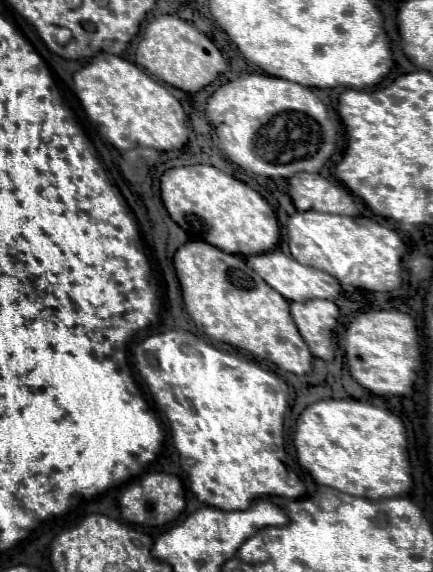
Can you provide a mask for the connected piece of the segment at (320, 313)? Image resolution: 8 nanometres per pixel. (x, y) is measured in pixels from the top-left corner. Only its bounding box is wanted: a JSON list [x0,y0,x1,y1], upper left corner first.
[290,299,338,361]

